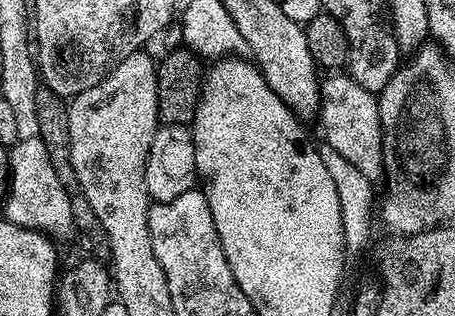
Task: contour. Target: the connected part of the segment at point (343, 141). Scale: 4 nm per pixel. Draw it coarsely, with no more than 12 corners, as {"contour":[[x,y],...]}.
{"contour":[[344,72],[320,84],[323,141],[362,176],[381,177],[373,91]]}

